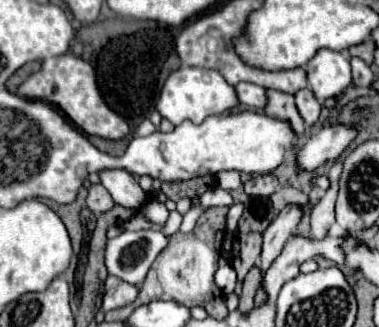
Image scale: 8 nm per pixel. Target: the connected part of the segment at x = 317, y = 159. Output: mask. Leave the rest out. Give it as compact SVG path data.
M346 125L322 127L318 133L308 137L308 141L300 143L300 149L296 153L296 169L316 171L326 161L336 161L354 137L356 131Z

